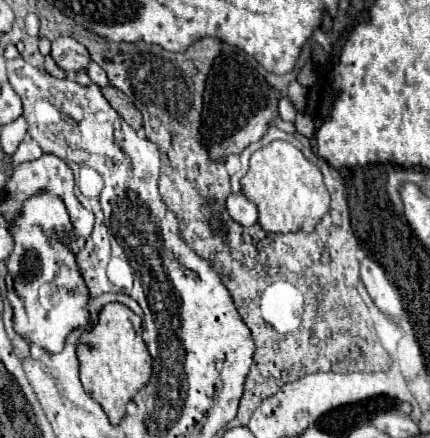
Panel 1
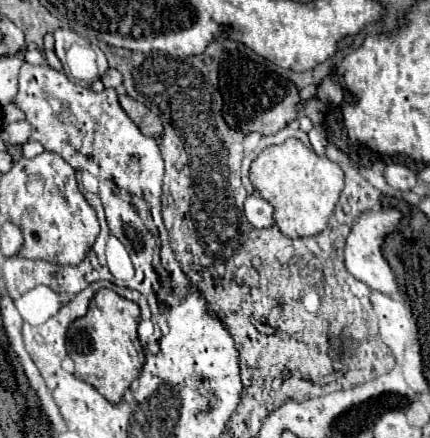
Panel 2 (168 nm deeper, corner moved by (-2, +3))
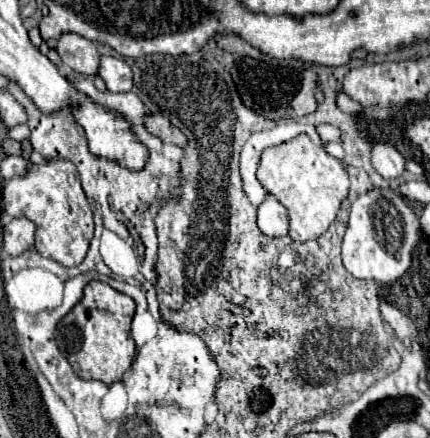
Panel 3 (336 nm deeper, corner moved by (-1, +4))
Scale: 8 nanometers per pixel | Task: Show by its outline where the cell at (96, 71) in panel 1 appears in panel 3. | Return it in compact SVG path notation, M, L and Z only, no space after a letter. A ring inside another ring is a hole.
M101 56L97 72L111 92L129 92L133 88L133 74L125 60Z

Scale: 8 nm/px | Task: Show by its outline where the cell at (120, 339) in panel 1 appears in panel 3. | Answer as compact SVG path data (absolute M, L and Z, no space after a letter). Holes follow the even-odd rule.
M95 280L85 286L83 298L73 306L73 310L67 316L59 320L55 330L57 346L79 378L101 380L105 384L121 380L135 356L135 342L131 338L133 314L133 298L117 292L105 282Z

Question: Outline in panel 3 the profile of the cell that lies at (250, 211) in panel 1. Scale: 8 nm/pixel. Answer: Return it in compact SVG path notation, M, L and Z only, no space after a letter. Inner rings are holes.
M269 194L269 198L257 210L257 224L265 236L275 236L275 238L287 236L289 232L287 208L275 196Z

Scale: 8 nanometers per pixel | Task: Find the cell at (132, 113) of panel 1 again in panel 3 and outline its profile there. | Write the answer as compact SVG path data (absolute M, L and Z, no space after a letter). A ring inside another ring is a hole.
M153 114L153 116L147 116L147 126L149 130L153 130L153 134L157 134L163 142L169 142L169 144L175 144L179 148L185 148L187 146L187 136L169 122L169 118L165 118L163 114Z

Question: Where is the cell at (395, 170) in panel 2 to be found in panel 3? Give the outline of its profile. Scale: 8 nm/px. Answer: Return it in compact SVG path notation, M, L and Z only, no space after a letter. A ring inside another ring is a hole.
M373 142L371 162L373 162L375 170L387 180L397 178L405 172L405 158L401 156L401 152L395 146L391 146L387 142Z

